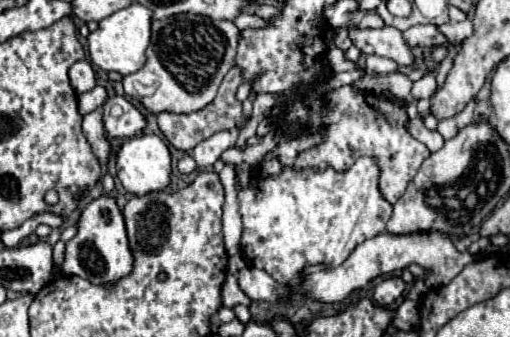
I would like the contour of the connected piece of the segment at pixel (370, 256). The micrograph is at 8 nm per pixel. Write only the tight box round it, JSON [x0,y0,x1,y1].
[302,232,476,302]

